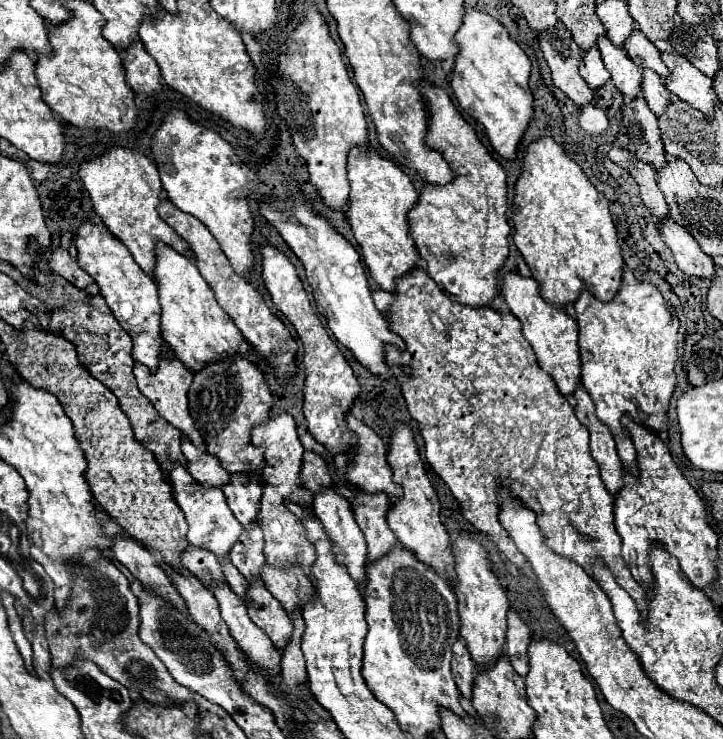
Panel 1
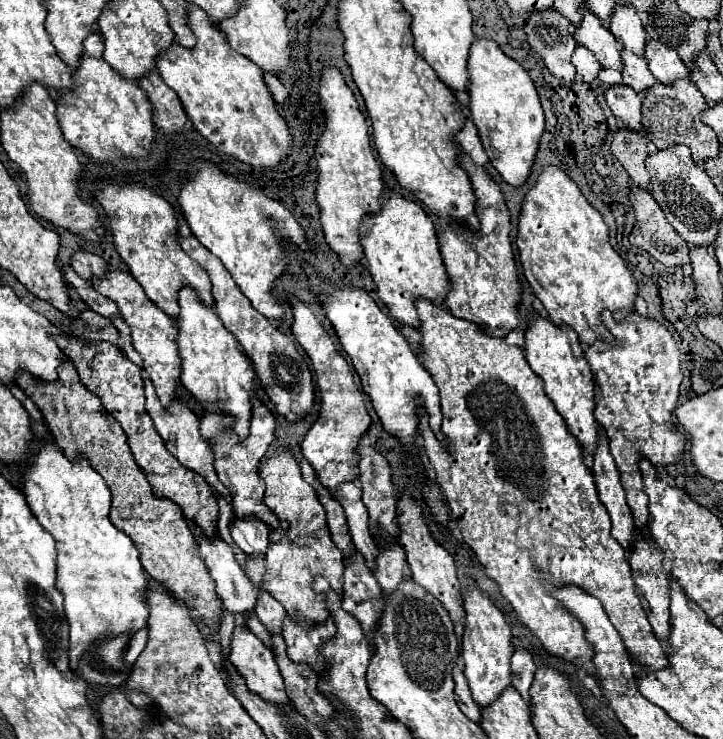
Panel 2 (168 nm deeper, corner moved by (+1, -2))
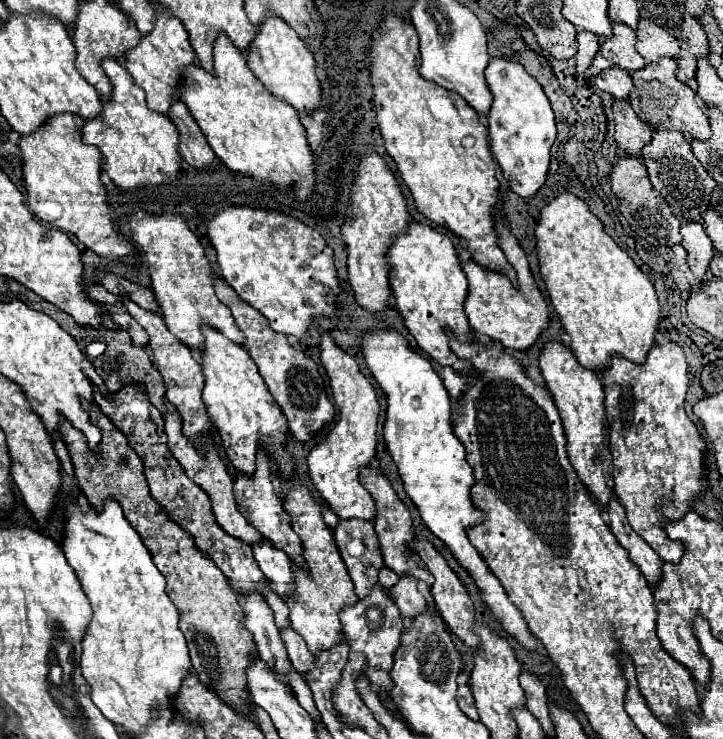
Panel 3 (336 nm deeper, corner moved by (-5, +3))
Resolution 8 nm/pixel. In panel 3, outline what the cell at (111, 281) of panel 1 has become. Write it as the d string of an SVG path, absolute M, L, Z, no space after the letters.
M120 296L124 306L128 308L128 312L132 314L132 318L148 332L150 336L150 350L152 350L152 358L156 362L158 372L164 378L164 386L166 386L166 398L170 404L176 406L176 410L182 416L182 432L186 438L196 438L202 432L208 432L210 428L210 418L206 412L206 406L202 402L202 386L204 386L204 376L202 376L202 368L196 362L196 356L192 354L192 350L182 342L176 340L176 336L172 336L172 332L166 328L162 316L158 312L148 312L144 308L140 308L136 302L128 300L128 296Z

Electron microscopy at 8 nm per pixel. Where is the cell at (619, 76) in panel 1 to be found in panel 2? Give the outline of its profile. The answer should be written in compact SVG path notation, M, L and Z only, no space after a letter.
M580 5L580 15L582 15L582 21L574 31L576 41L588 47L596 55L596 59L602 63L602 67L620 71L622 67L620 49L610 29L592 11L588 11L586 5Z

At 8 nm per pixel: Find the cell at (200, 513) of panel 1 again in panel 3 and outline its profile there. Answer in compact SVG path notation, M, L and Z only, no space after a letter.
M258 592L240 594L240 604L244 610L244 626L254 636L260 658L288 682L286 674L290 668L288 654L284 652L284 642L280 640L280 632L274 624L274 612Z

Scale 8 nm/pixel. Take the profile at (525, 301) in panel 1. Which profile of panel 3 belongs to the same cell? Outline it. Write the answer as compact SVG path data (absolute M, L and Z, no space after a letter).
M558 340L544 342L540 352L540 370L546 382L546 388L552 392L556 408L560 410L562 424L568 440L568 456L572 466L578 472L578 478L588 486L598 504L608 504L614 488L612 478L612 456L610 456L610 436L604 410L604 390L598 374L590 368L580 366L570 348Z

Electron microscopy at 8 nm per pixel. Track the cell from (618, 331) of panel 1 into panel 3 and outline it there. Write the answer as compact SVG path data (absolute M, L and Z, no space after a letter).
M676 342L654 344L644 364L614 356L610 360L610 366L602 372L602 382L606 392L604 406L610 426L610 452L616 482L614 490L618 494L618 500L626 508L628 522L636 530L636 534L640 534L664 562L676 564L684 554L684 546L682 542L670 540L662 530L660 522L682 518L692 508L692 498L704 492L702 452L706 448L696 424L688 418L684 410L684 398L688 390L688 364L684 358L684 350Z

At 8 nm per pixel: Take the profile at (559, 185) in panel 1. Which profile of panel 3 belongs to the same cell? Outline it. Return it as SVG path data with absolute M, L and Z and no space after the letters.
M560 192L542 208L536 226L536 252L540 262L540 276L546 284L550 302L572 338L570 348L578 362L590 370L604 370L612 356L622 356L632 362L644 362L650 346L654 344L654 332L658 328L660 306L648 276L634 264L634 260L604 232L602 222L590 212L588 204L572 192Z

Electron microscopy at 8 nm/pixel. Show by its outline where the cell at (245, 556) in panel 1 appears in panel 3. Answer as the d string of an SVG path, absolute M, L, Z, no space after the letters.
M286 626L280 630L280 638L284 640L284 646L288 650L288 658L292 660L292 666L304 676L312 668L312 652L304 644L302 636L296 634L292 626Z

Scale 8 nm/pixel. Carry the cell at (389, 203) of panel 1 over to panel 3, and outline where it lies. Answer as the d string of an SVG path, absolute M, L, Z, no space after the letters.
M410 220L406 232L392 240L386 262L390 266L390 288L396 298L396 308L400 310L404 324L416 338L418 346L438 364L452 366L458 372L468 372L470 364L456 358L446 338L446 330L452 330L460 340L472 336L470 324L462 310L468 282L452 242L432 226Z

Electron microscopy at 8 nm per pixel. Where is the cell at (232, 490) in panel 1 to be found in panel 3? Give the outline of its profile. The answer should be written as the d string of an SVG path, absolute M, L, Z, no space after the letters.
M266 538L260 540L260 544L252 544L254 558L262 570L262 574L268 578L272 590L286 598L292 594L292 572L290 572L290 558L284 554L284 550L278 550L276 546L268 544Z

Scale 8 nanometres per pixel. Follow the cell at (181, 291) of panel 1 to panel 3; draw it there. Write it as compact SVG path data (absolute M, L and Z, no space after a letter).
M202 326L204 348L200 352L200 364L204 372L204 390L202 400L208 408L208 414L222 436L224 450L232 466L240 472L254 472L256 448L262 448L272 454L278 462L280 474L290 476L294 472L292 456L284 450L284 438L288 432L288 422L282 416L280 406L268 392L254 360L248 356L242 344L228 340L222 332L212 326Z

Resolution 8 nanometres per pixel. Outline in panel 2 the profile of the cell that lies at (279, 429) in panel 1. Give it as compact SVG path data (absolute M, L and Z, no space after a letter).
M280 447L276 449L276 453L270 459L264 459L260 465L260 477L266 483L266 493L264 493L264 503L282 519L286 519L290 523L288 531L282 531L280 535L270 535L270 549L266 553L266 573L262 577L262 589L266 589L274 599L282 601L282 607L294 617L294 621L302 623L304 627L312 627L318 623L324 623L328 619L328 609L326 609L326 595L324 593L316 593L314 591L314 577L322 575L328 579L328 583L333 590L338 593L338 597L343 597L343 582L341 580L344 573L344 561L340 559L338 547L330 541L330 533L326 529L326 511L320 505L314 489L302 479L300 467L294 459L294 455L286 449Z

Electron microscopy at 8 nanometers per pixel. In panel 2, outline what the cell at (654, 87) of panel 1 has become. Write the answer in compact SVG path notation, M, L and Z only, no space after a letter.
M622 49L620 51L620 57L622 57L622 81L624 85L632 87L634 91L644 91L648 89L656 79L654 75L648 73L648 65L646 65L646 59L642 55L636 55L628 49Z

